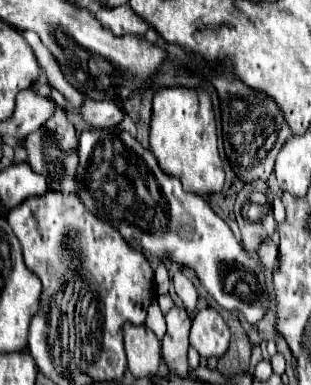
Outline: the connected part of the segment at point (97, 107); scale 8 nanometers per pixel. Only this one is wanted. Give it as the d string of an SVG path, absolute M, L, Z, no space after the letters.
M86 99L80 107L80 115L92 129L116 127L122 121L122 111L114 101Z

